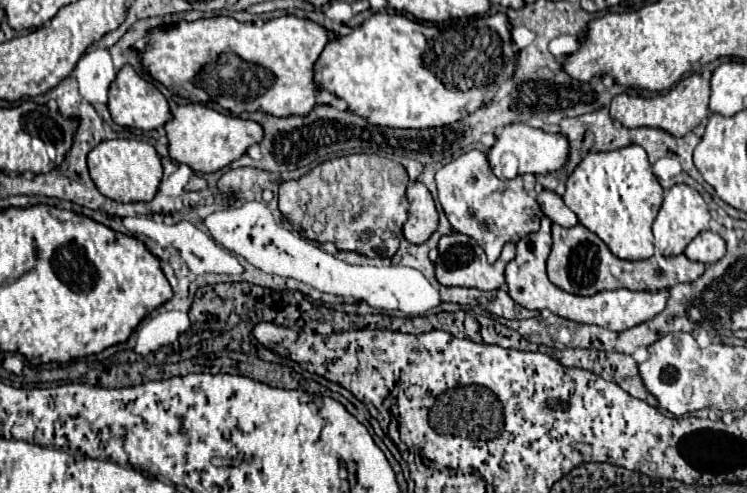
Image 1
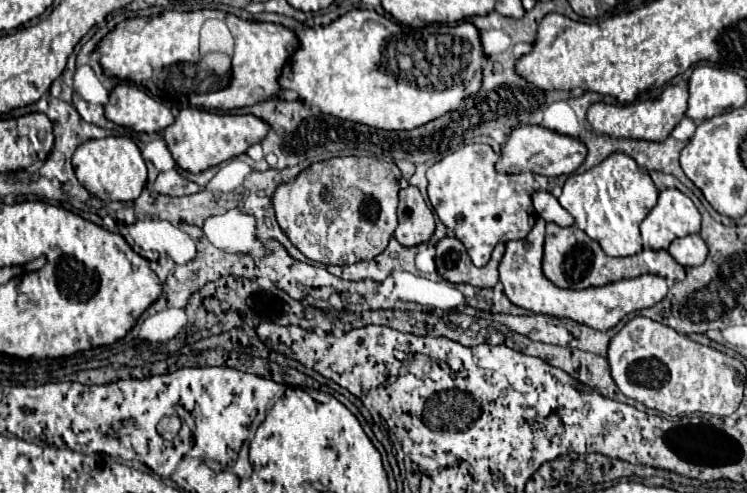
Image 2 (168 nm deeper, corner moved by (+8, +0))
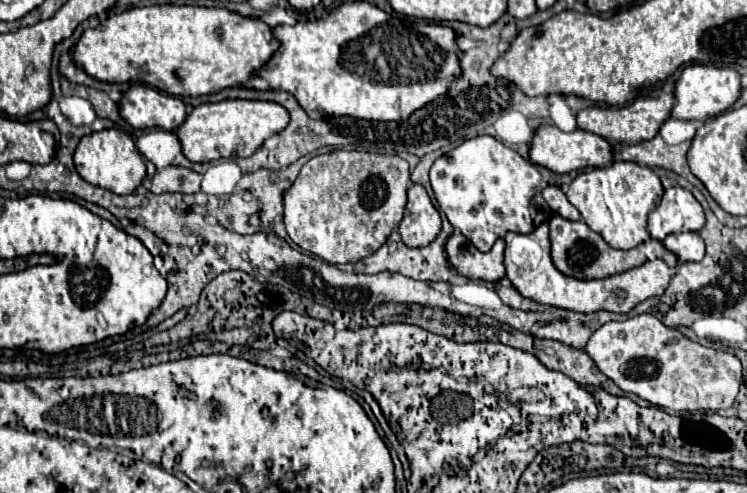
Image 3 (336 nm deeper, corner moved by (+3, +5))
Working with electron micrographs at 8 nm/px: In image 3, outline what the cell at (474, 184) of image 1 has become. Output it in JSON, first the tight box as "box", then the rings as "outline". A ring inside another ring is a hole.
{"box":[431,136,551,252],"outline":[[[477,136],[477,138],[465,140],[455,150],[437,158],[431,166],[431,188],[447,220],[453,224],[453,228],[459,228],[461,234],[479,252],[489,252],[495,240],[503,238],[507,232],[529,234],[531,230],[535,230],[541,222],[545,222],[551,216],[545,200],[541,198],[543,188],[541,188],[541,174],[537,166],[521,158],[515,150],[507,148],[493,136]]]}

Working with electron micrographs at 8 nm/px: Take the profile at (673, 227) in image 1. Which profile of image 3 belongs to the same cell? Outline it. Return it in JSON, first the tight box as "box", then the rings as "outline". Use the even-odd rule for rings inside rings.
{"box":[647,188,705,240],"outline":[[[681,188],[665,190],[659,206],[649,214],[647,230],[653,240],[663,240],[677,232],[695,232],[705,224],[705,214],[695,196]]]}

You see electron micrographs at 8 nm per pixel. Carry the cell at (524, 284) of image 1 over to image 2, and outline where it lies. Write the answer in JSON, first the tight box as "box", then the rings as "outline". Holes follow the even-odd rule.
{"box":[500,217,668,331],"outline":[[[538,217],[532,231],[526,235],[526,239],[520,241],[508,241],[506,253],[500,261],[500,283],[504,285],[506,297],[524,309],[530,309],[534,313],[554,315],[554,317],[568,317],[576,323],[584,323],[598,331],[612,329],[620,319],[624,319],[632,311],[640,311],[644,307],[656,305],[664,295],[668,293],[668,283],[660,275],[640,275],[632,279],[622,279],[616,283],[608,283],[602,287],[588,287],[582,291],[572,289],[560,289],[552,281],[548,281],[542,273],[542,249],[544,249],[544,227],[546,221]]]}

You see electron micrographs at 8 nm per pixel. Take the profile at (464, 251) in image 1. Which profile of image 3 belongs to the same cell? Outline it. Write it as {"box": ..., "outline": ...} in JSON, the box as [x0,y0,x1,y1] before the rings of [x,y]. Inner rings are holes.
{"box":[445,230,505,282],"outline":[[[455,230],[449,236],[445,246],[451,266],[461,276],[467,276],[471,280],[487,280],[487,282],[497,282],[505,276],[503,250],[505,242],[499,238],[495,246],[487,254],[483,254],[459,230]]]}

